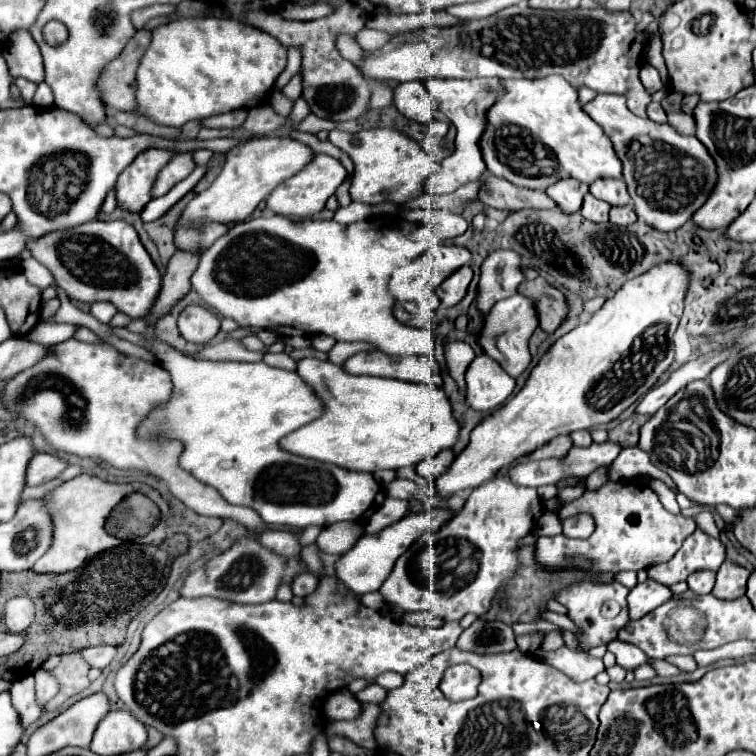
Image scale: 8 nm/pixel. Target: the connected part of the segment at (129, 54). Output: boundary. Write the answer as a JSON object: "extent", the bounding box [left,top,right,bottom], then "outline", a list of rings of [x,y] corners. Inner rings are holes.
{"extent":[96,31,150,111],"outline":[[[136,31],[136,35],[124,47],[122,55],[118,55],[116,61],[110,61],[96,79],[96,87],[106,109],[134,111],[134,73],[138,67],[138,59],[144,55],[148,45],[150,31]]]}

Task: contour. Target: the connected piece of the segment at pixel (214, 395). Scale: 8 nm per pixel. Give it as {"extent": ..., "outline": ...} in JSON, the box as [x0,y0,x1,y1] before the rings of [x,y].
{"extent":[140,338,386,529],"outline":[[[158,338],[148,339],[146,347],[155,354],[158,361],[169,371],[171,375],[172,383],[174,383],[174,391],[172,391],[172,397],[170,397],[170,403],[166,403],[164,407],[158,407],[156,411],[152,411],[152,415],[148,415],[148,419],[140,425],[140,435],[148,435],[148,437],[156,437],[156,435],[164,435],[168,439],[176,437],[184,443],[184,453],[180,455],[180,467],[186,469],[188,473],[192,473],[198,481],[218,489],[218,493],[232,505],[242,505],[242,507],[250,507],[254,509],[264,523],[268,525],[276,525],[276,527],[288,527],[288,529],[294,529],[294,527],[300,527],[300,529],[306,529],[310,525],[332,525],[332,523],[338,523],[338,521],[364,521],[368,517],[368,509],[370,509],[370,515],[372,515],[372,509],[376,511],[386,495],[382,491],[382,487],[376,483],[376,479],[372,477],[372,473],[360,473],[360,471],[348,471],[348,469],[342,469],[342,467],[336,467],[332,463],[322,463],[322,461],[312,461],[312,459],[306,459],[306,457],[300,457],[300,455],[294,455],[294,453],[288,453],[280,447],[280,439],[286,437],[288,433],[292,433],[294,429],[300,429],[302,425],[318,419],[322,413],[324,413],[324,405],[322,401],[318,399],[318,395],[312,391],[312,387],[308,387],[304,383],[304,379],[296,373],[296,371],[284,371],[284,369],[276,369],[276,367],[270,367],[266,365],[264,361],[258,361],[256,365],[249,363],[240,363],[236,361],[210,361],[204,359],[192,359],[188,355],[182,355],[180,351],[172,349],[170,345],[166,345]]]}

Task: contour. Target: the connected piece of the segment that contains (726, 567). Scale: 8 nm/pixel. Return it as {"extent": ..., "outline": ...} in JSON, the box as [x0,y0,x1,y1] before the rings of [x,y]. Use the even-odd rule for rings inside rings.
{"extent":[712,561,750,599],"outline":[[[724,561],[718,569],[718,577],[716,577],[716,585],[712,595],[718,599],[738,599],[746,593],[746,581],[748,581],[750,571],[746,571],[744,567]]]}

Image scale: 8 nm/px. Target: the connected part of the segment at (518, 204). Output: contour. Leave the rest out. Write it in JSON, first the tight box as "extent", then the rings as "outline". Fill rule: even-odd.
{"extent":[478,175,558,211],"outline":[[[488,175],[482,179],[482,187],[478,191],[478,199],[488,205],[502,211],[516,211],[526,207],[536,209],[556,209],[558,205],[546,195],[546,191],[532,191],[524,187],[516,187],[508,183],[506,179]]]}

